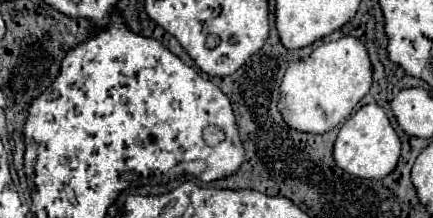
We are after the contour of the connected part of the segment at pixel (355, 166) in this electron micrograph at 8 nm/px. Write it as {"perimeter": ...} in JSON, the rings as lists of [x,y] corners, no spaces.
{"perimeter":[[[376,103],[360,107],[338,131],[334,141],[334,161],[340,169],[362,179],[382,179],[398,163],[400,157],[400,139],[392,129],[386,113]]]}

